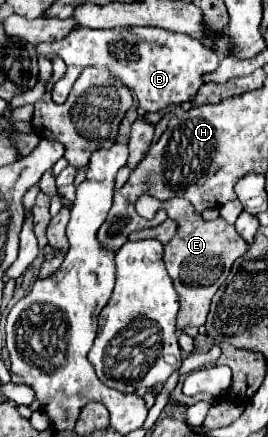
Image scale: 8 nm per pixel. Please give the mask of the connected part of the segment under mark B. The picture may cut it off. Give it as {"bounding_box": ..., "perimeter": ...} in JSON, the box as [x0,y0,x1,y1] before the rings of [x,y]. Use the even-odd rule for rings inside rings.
{"bounding_box":[37,26,219,112],"perimeter":[[[75,26],[63,40],[39,44],[37,54],[61,56],[67,64],[65,76],[53,86],[53,100],[57,104],[67,100],[67,94],[75,84],[75,80],[79,78],[79,74],[91,66],[119,78],[127,86],[127,90],[137,98],[139,106],[145,112],[159,112],[167,106],[189,102],[191,96],[201,86],[201,76],[213,72],[219,64],[219,56],[193,36],[171,32],[169,44],[161,46],[143,40],[139,34],[133,32],[133,28],[123,28],[123,26],[105,28],[105,30]]]}

